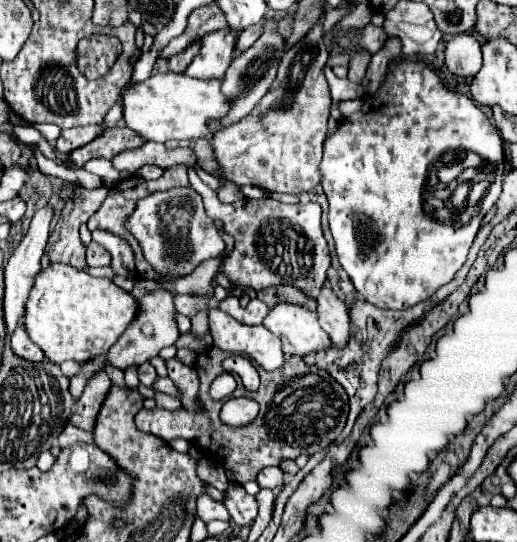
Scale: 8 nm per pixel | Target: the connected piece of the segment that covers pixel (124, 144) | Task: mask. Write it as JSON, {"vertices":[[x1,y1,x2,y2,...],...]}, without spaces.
{"vertices":[[108,128,102,132,102,136,98,136,98,140,92,140,90,144,74,150,70,154,70,160,72,160,74,168,82,168,92,158,112,160,116,154,120,154,124,150,140,148,144,142,146,140,142,140,142,136,138,136,138,132,134,132,130,128]]}

